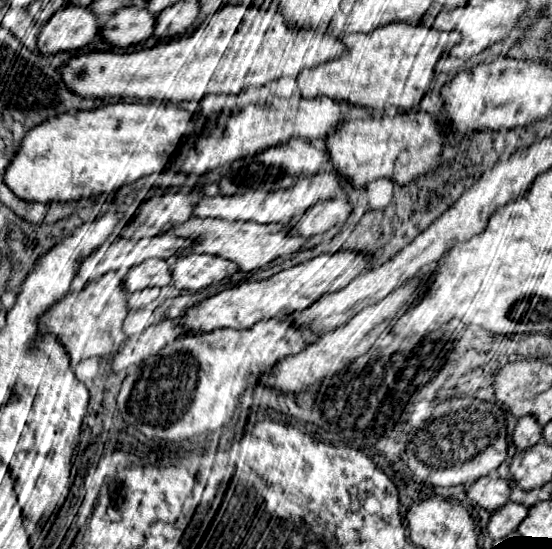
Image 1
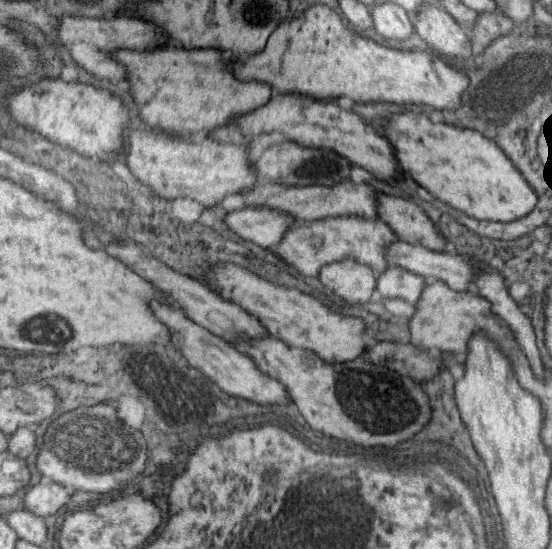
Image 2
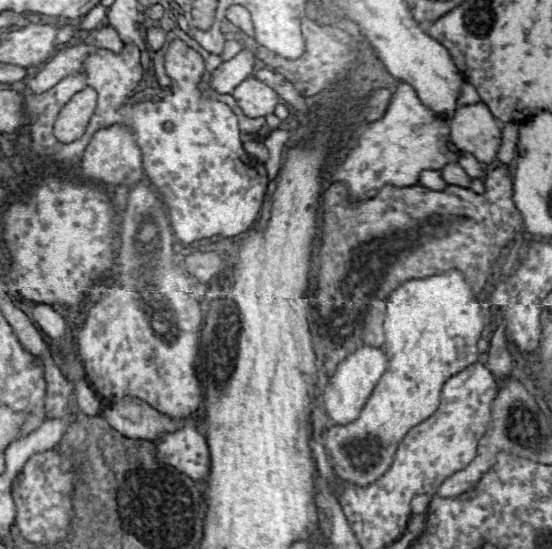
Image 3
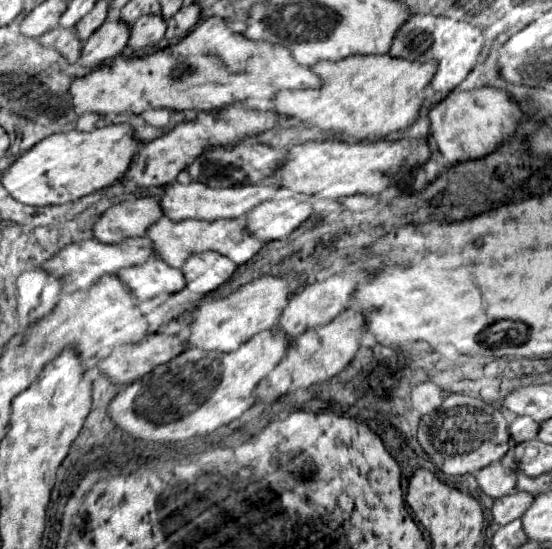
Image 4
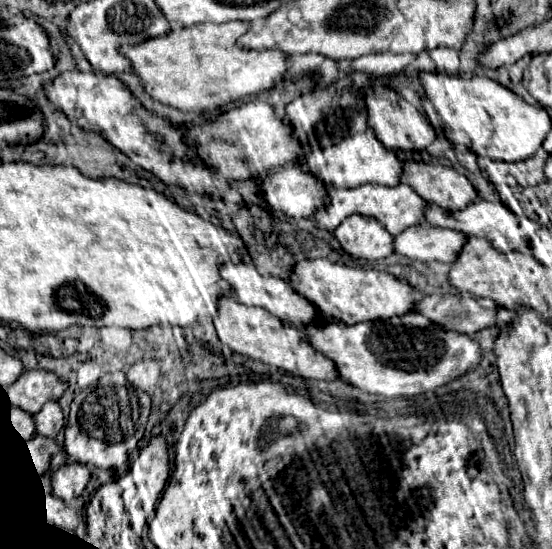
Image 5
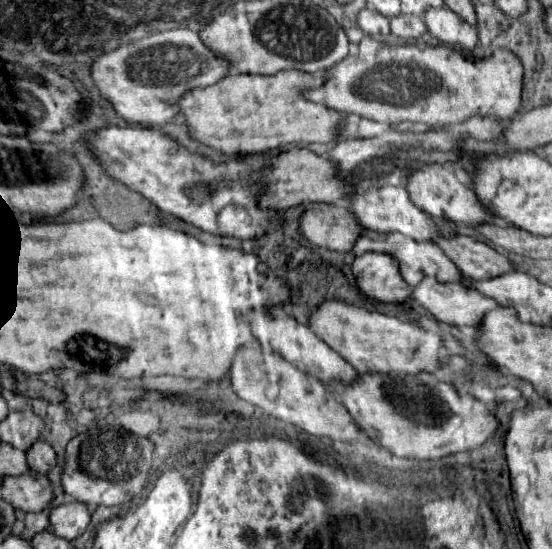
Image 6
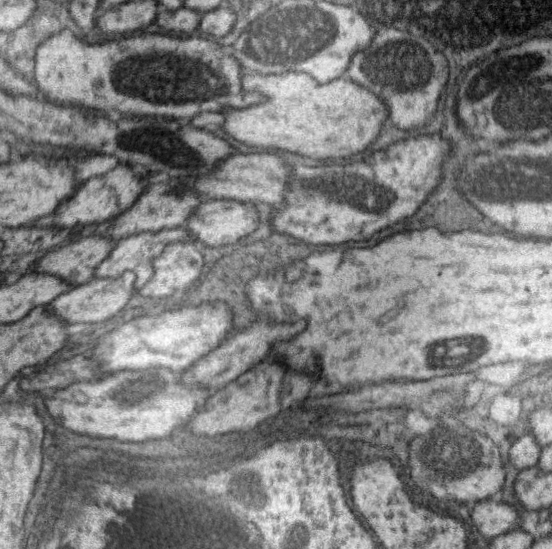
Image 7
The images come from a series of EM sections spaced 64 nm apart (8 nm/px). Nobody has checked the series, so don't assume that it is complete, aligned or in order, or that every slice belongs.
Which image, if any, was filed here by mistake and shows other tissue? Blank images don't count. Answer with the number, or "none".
3

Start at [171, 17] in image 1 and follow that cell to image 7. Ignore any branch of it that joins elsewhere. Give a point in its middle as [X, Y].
[216, 24]

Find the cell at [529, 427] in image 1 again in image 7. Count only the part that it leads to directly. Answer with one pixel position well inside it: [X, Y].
[524, 454]

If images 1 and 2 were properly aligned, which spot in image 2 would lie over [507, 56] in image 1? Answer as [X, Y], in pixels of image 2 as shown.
[47, 68]

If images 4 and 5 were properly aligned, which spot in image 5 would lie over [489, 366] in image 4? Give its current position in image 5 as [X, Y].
[91, 339]

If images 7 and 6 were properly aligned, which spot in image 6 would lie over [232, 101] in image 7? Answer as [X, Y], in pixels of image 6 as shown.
[347, 102]

